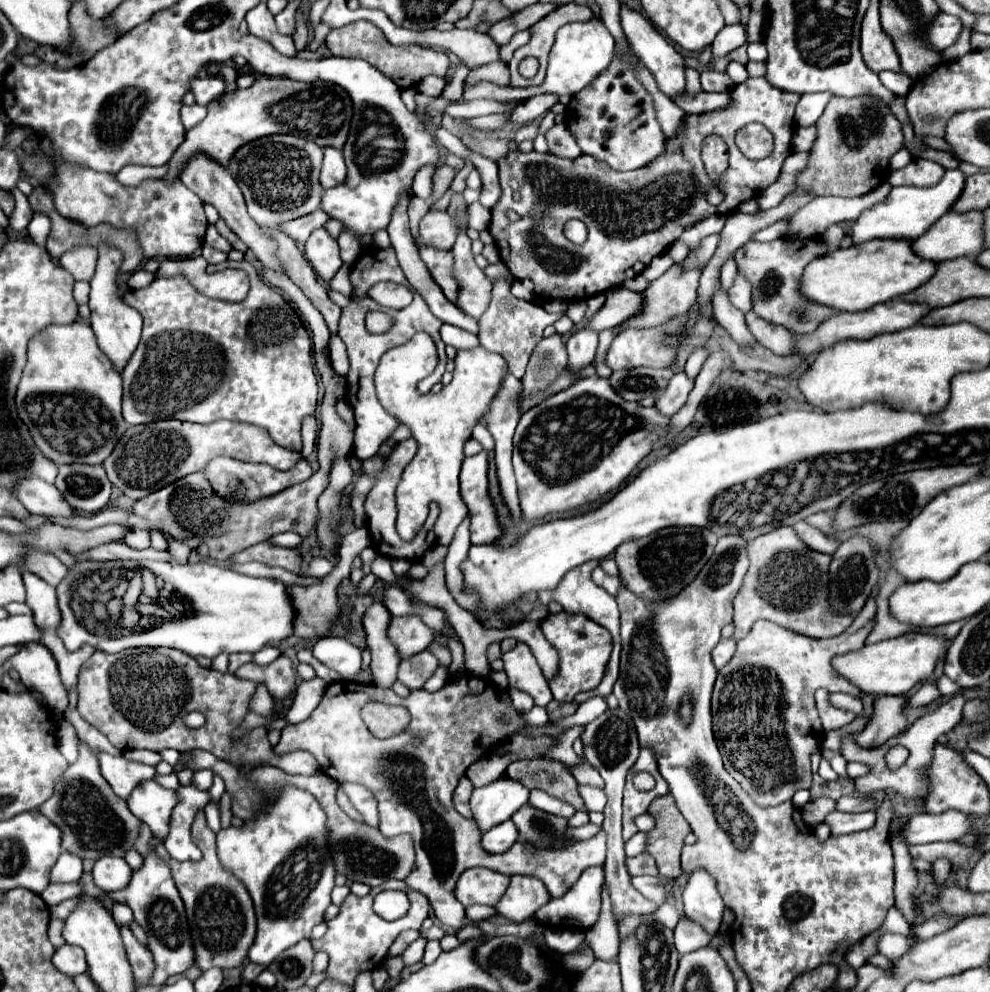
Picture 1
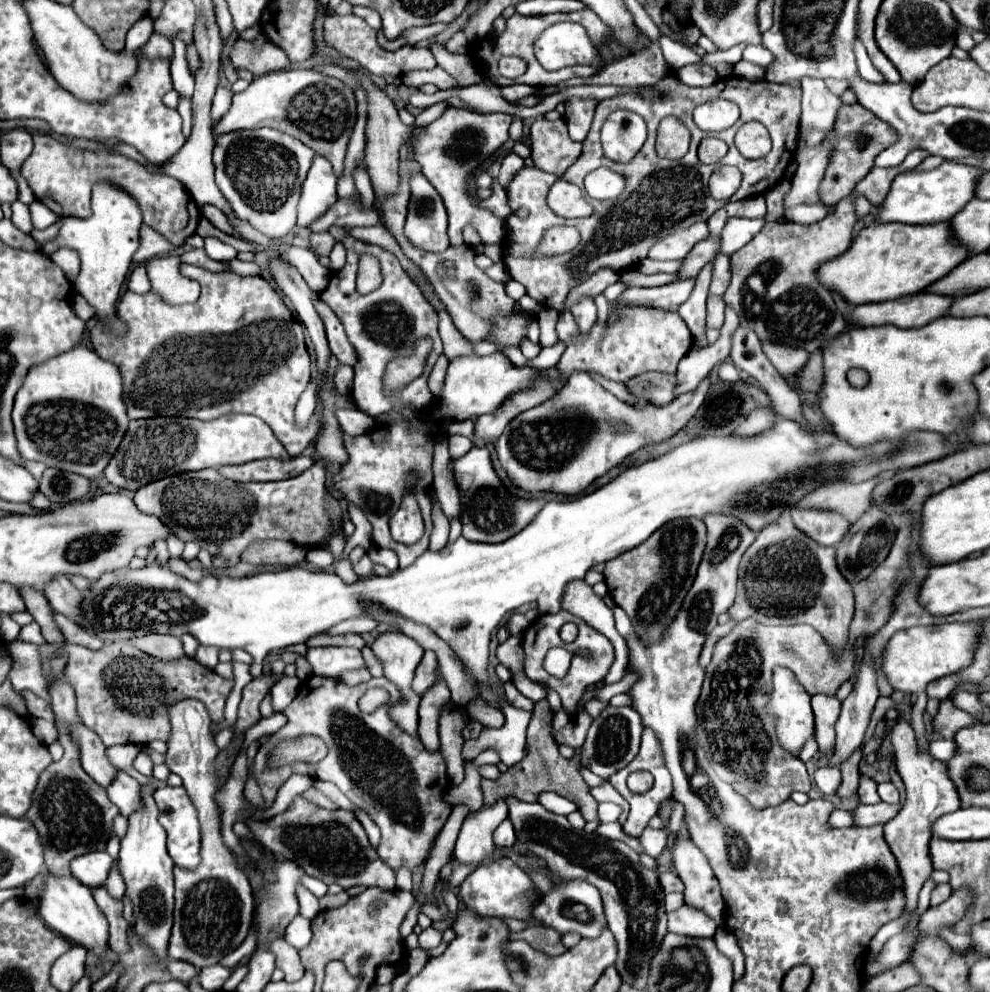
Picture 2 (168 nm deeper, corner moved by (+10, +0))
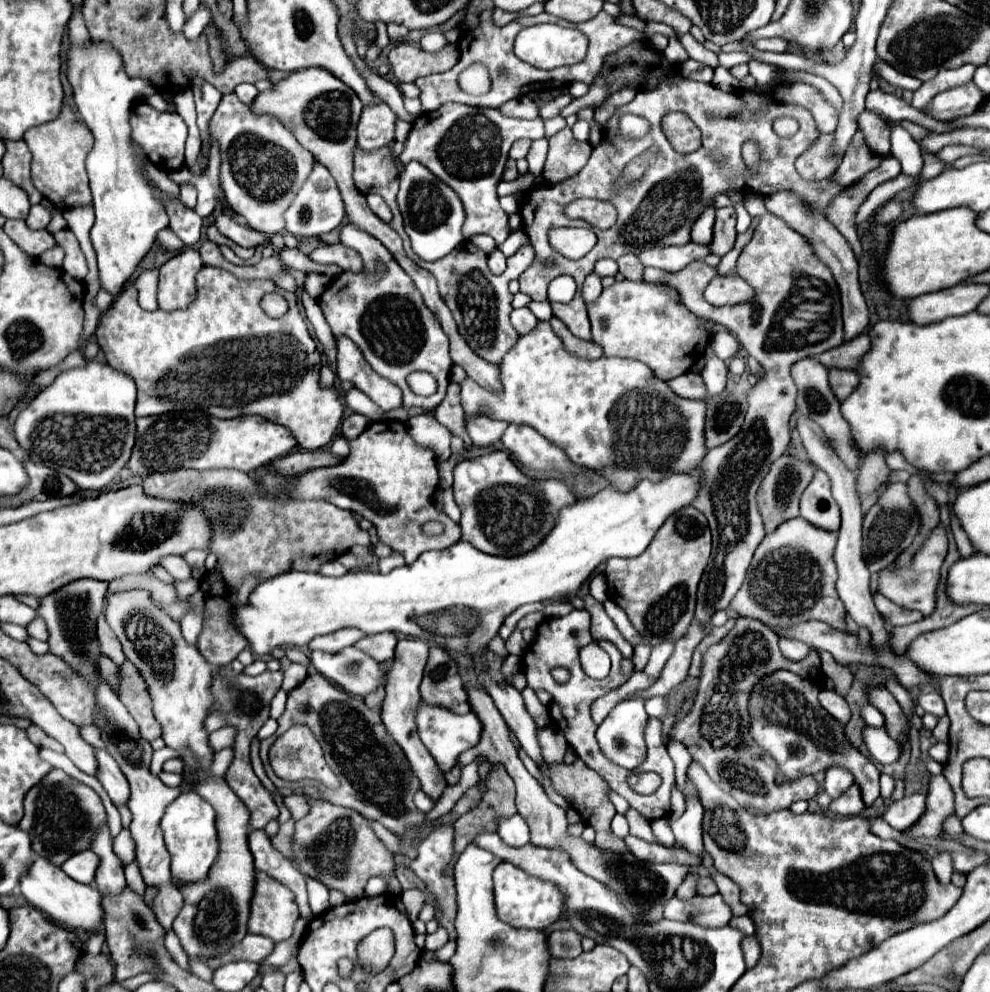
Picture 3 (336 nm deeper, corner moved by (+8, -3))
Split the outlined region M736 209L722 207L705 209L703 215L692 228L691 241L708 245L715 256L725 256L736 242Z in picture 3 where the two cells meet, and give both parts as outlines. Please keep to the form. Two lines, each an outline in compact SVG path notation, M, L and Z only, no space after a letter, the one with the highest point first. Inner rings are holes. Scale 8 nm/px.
M722 207L716 209L716 217L713 225L713 239L708 248L715 256L725 256L731 251L736 242L736 209L735 207Z
M716 208L705 209L703 215L695 222L692 228L691 241L709 245L713 239L713 225L716 217Z

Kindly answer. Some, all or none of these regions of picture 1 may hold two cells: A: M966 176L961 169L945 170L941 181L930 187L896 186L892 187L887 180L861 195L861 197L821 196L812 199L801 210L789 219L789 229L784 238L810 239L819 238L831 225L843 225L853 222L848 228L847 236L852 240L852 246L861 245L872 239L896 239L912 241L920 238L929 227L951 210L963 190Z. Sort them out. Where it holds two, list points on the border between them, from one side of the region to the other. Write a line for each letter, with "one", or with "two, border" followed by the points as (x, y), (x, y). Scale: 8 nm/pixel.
A: two, border (891, 185), (888, 193), (879, 202), (866, 208), (854, 222)

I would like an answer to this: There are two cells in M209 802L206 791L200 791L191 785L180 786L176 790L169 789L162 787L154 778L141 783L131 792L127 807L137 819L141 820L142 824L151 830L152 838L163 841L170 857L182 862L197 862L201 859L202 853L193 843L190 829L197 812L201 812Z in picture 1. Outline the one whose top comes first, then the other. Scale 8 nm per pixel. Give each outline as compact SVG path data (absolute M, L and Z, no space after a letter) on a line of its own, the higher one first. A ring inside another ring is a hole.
M150 779L138 785L127 800L127 807L142 824L151 830L152 838L164 841L169 833L172 811L178 803L176 790L162 787L157 780Z
M191 785L180 786L176 793L178 803L172 811L170 830L163 844L173 859L197 862L201 859L202 853L193 843L190 829L197 812L201 812L210 802L209 795L206 791L200 791Z

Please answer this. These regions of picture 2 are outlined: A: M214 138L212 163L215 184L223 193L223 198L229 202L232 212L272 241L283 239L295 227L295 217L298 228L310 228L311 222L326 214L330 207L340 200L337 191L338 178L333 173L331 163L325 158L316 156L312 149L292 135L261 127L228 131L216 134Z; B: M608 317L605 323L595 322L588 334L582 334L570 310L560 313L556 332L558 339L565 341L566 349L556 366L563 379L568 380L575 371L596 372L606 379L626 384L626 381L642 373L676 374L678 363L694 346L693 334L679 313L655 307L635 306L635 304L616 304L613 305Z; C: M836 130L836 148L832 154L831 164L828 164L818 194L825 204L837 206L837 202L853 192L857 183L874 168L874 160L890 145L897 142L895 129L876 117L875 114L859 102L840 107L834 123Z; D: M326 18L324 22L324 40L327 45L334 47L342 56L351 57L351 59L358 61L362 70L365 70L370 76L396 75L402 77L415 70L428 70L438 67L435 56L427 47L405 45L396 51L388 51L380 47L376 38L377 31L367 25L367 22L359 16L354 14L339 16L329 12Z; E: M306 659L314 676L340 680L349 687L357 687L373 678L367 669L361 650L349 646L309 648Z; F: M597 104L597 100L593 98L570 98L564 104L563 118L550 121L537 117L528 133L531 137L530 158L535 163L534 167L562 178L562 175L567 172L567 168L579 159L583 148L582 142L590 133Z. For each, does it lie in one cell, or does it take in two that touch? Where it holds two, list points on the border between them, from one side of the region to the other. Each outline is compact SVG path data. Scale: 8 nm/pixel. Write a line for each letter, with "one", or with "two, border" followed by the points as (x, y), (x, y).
A: two, border (316, 156), (312, 160), (302, 181), (300, 196), (296, 204), (297, 216)
B: one
C: one
D: one
E: two, border (365, 666), (344, 671), (339, 676), (340, 679)
F: two, border (563, 117), (567, 133), (574, 140), (581, 142)

